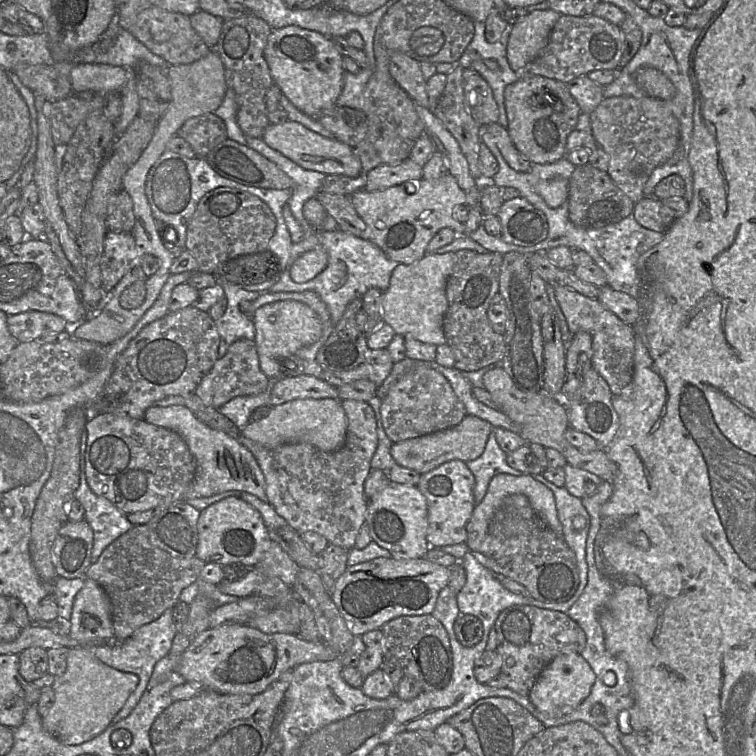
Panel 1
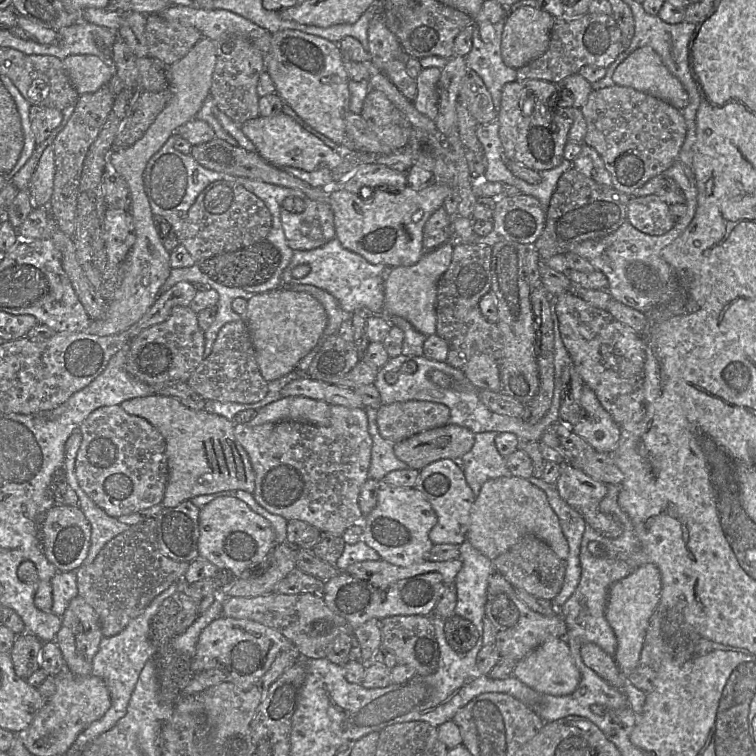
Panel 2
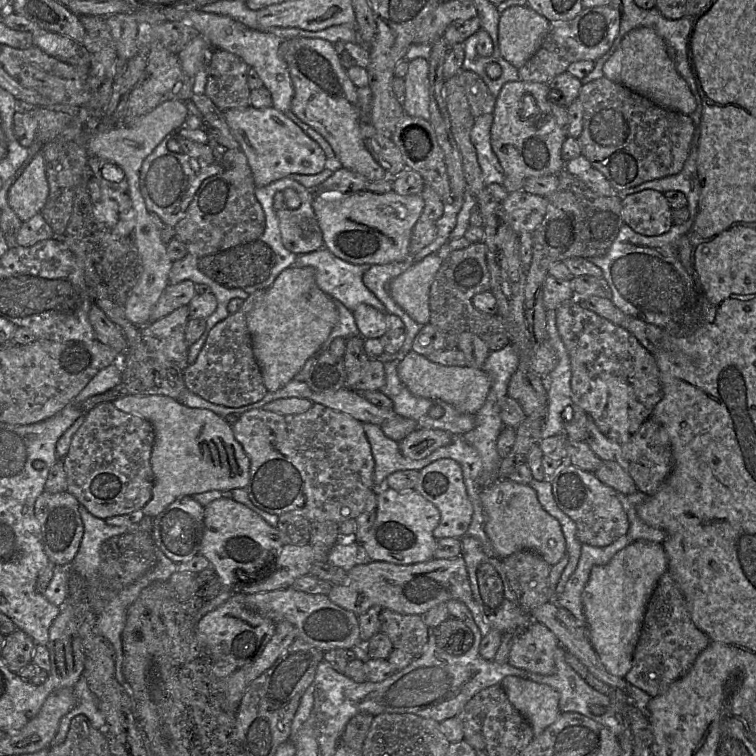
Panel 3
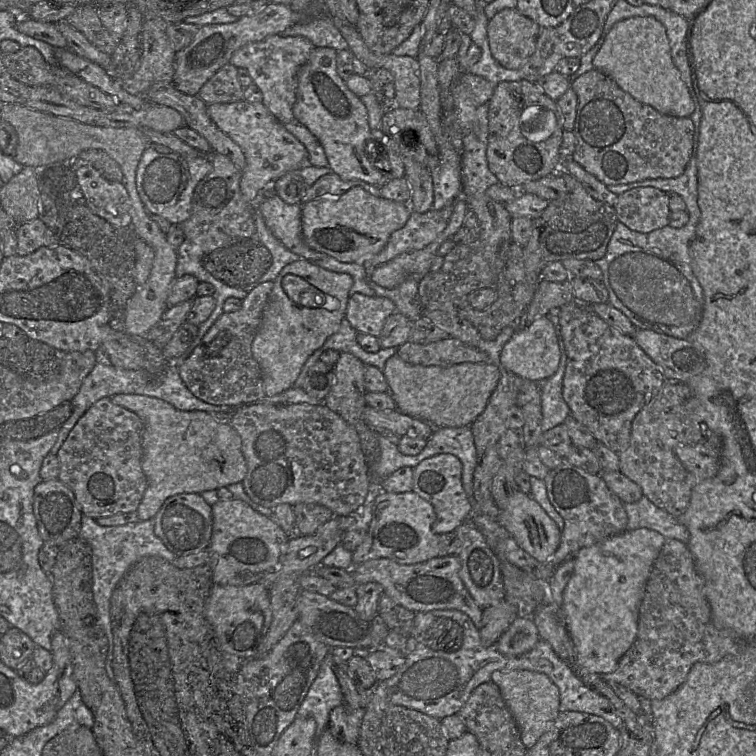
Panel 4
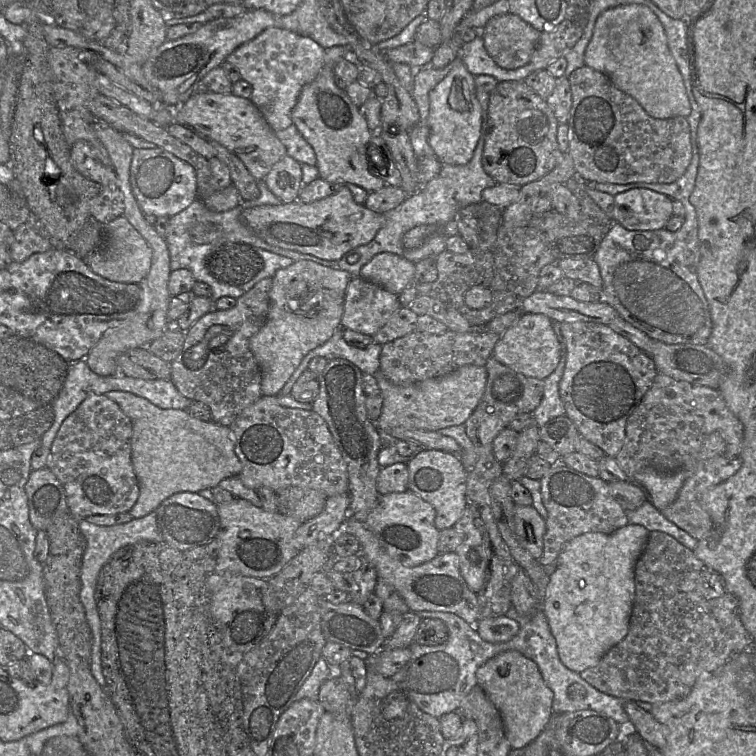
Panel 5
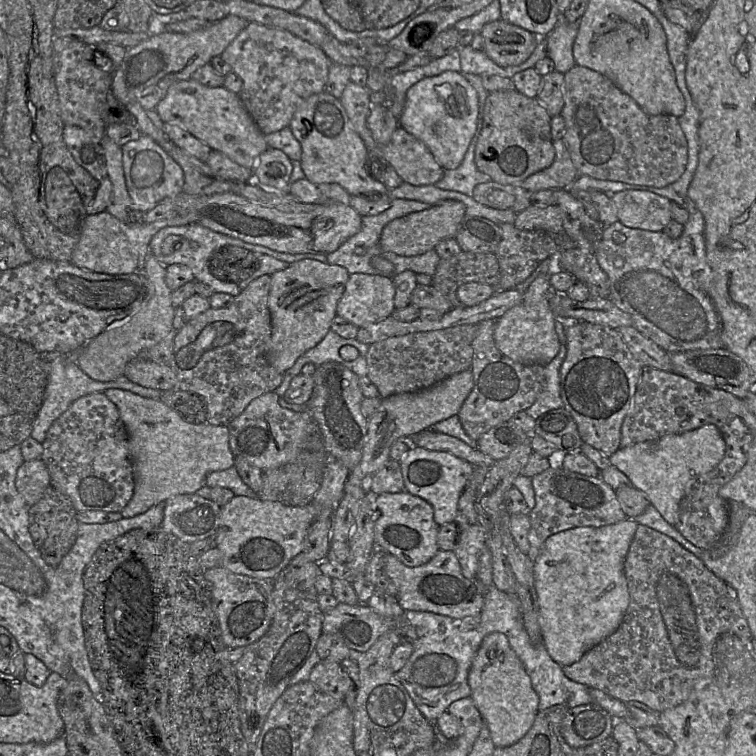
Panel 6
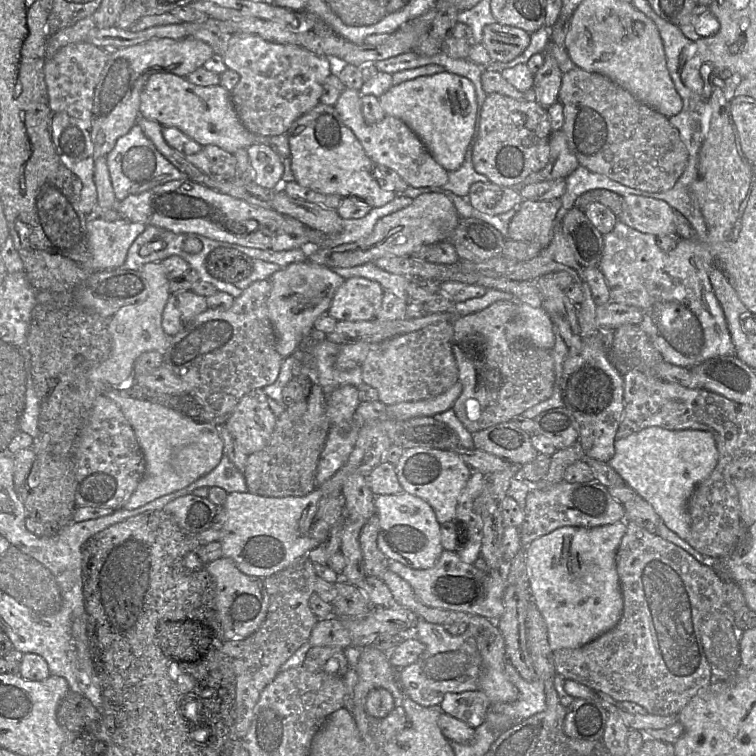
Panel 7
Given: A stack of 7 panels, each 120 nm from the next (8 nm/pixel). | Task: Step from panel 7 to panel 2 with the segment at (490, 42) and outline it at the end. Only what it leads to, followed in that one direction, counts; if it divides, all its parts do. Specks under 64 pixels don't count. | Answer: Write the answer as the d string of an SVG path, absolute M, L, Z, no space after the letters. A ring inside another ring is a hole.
M529 6L509 12L501 41L505 65L517 70L543 55L549 47L554 19L548 12Z

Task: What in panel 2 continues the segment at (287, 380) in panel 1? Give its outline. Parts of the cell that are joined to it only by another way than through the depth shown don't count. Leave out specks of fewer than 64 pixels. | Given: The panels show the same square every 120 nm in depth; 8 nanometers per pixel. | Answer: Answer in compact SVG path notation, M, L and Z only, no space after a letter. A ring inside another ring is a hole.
M302 377L288 383L281 390L281 397L302 396L324 401L329 405L340 405L347 408L364 408L361 398L350 388L329 384L323 381Z

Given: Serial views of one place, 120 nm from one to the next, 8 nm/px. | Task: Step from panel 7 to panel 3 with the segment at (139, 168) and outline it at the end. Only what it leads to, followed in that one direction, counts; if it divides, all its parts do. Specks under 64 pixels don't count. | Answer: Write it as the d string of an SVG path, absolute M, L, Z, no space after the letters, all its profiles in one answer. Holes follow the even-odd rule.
M178 130L169 133L148 155L140 169L140 191L145 200L147 210L155 213L168 225L175 225L183 218L201 183L208 177L217 175L223 171L218 163L204 167L196 167L198 162L190 156L180 152L172 152L167 148L167 142L172 135L178 134Z

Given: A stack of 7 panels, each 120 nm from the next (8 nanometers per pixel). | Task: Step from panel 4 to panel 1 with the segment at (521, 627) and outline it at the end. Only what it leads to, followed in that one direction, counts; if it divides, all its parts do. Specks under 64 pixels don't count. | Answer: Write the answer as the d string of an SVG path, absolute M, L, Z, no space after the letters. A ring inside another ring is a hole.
M561 654L542 670L528 697L541 712L552 717L562 717L573 711L589 696L595 680L594 671L581 654Z

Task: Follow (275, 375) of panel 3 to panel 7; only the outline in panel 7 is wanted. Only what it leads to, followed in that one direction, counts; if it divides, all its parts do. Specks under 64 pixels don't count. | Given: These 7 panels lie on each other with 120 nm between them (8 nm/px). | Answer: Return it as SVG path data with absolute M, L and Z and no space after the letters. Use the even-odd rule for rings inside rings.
M310 262L292 263L271 276L267 308L276 336L276 350L283 358L300 350L304 339L311 339L315 320L328 312L335 292L344 281L330 268Z

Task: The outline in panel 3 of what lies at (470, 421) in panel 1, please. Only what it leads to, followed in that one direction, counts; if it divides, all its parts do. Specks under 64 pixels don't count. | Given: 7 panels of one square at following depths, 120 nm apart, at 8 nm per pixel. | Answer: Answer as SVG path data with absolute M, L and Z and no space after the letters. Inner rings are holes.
M418 428L399 442L399 450L408 459L420 460L448 445L452 438L453 435L446 431Z

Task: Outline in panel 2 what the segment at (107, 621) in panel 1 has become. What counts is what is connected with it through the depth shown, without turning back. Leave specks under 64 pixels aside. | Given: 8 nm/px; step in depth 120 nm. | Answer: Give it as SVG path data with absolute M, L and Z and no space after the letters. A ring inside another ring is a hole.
M77 595L61 619L62 626L54 641L61 650L66 668L76 676L90 675L93 657L104 637L97 613Z

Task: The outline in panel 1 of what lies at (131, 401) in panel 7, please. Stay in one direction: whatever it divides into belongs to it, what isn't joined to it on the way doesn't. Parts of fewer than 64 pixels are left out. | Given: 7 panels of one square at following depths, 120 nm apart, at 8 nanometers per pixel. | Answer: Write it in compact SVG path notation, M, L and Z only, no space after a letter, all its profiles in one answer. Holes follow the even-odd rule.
M185 405L151 406L145 411L143 420L178 433L195 459L195 475L182 501L226 491L244 491L268 502L263 472L252 453L238 439L205 425Z

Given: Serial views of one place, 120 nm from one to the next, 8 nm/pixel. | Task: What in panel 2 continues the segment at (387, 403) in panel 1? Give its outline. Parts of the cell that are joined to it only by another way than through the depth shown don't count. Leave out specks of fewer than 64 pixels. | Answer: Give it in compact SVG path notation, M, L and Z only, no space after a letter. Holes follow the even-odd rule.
M406 401L382 405L377 414L380 435L397 444L419 433L448 424L450 410L443 404Z

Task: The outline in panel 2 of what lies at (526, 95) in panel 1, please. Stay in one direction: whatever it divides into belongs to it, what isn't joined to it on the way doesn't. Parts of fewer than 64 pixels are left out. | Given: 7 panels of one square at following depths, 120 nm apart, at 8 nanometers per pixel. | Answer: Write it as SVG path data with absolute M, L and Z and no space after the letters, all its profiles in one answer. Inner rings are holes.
M537 79L516 80L503 87L497 121L502 151L507 159L536 171L554 168L564 160L564 147L574 121L575 108L553 104L552 95L556 92L555 83ZM530 93L533 100L528 98ZM526 99L533 101L530 115L522 111Z

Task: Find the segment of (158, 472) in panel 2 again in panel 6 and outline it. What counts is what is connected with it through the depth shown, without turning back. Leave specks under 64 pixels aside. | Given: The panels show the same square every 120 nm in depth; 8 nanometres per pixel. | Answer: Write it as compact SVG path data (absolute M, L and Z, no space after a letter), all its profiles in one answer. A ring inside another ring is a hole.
M103 392L91 393L75 400L69 408L57 418L50 426L45 440L41 443L43 453L42 461L45 463L50 477L51 485L65 494L72 502L77 512L81 511L104 511L104 512L121 512L130 501L134 492L134 477L130 459L129 440L125 426L120 418L116 406L105 396Z

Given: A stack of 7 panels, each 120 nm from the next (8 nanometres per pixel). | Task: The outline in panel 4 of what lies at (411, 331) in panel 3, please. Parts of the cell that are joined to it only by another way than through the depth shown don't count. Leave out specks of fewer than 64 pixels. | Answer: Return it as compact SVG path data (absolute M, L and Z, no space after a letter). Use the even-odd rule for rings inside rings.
M374 269L366 270L369 286L376 296L390 299L396 306L397 312L415 322L421 317L421 303L418 297L418 282L420 279L406 279L393 289L386 289L371 280Z

